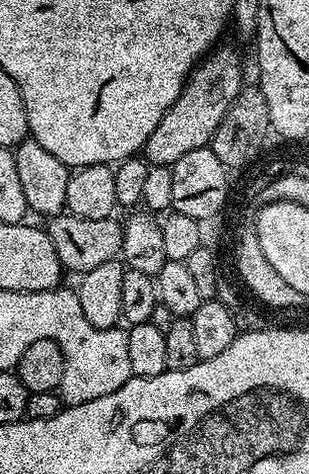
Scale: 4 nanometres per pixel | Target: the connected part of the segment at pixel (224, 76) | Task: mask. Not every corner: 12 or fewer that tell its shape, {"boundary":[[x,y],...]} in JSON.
{"boundary":[[217,46],[143,146],[152,166],[209,147],[246,80]]}

